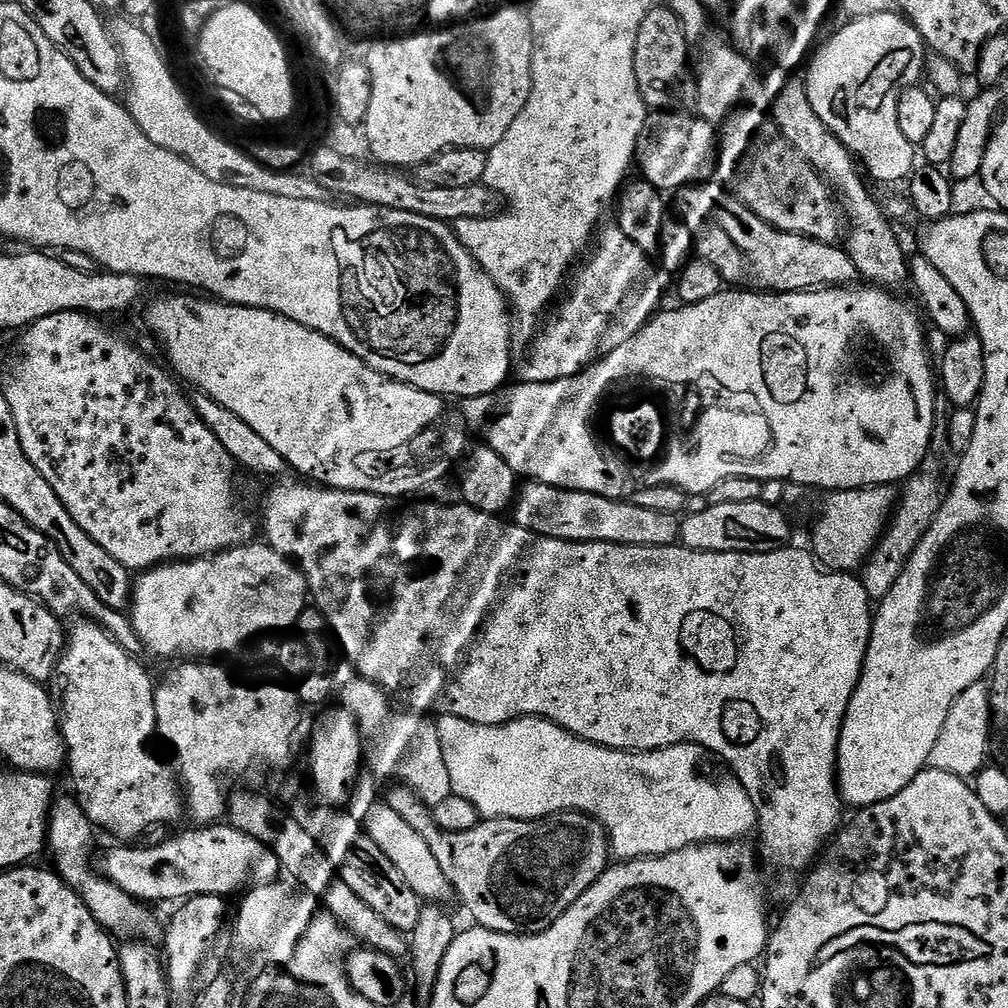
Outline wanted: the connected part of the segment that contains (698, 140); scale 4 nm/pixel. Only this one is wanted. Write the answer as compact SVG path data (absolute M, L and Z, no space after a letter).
M656 110L645 115L642 134L636 146L636 164L639 175L661 190L684 189L688 185L703 184L711 181L716 174L718 155L718 128L711 119L703 120L700 116L687 116L684 110Z

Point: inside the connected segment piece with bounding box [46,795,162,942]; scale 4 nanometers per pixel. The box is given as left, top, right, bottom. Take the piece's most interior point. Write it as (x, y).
(69, 831)

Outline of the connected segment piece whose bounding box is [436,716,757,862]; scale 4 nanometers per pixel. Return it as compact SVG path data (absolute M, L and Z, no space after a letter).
M457 716L436 720L442 758L450 770L452 795L474 802L481 817L490 820L543 820L559 812L584 812L608 832L608 846L617 861L665 856L691 844L736 842L757 827L756 807L735 778L719 788L703 776L705 749L697 744L675 744L653 752L619 752L578 738L541 716L522 716L509 724L479 724Z

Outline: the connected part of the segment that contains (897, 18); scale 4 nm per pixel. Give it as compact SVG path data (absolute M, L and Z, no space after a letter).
M896 10L873 13L870 17L849 19L844 23L846 24L842 25L828 41L825 39L815 49L814 55L807 61L806 85L810 104L826 127L852 152L869 177L872 175L880 184L907 181L917 167L918 148L902 135L902 130L898 126L898 102L901 92L905 88L919 85L925 75L926 45L916 27Z

